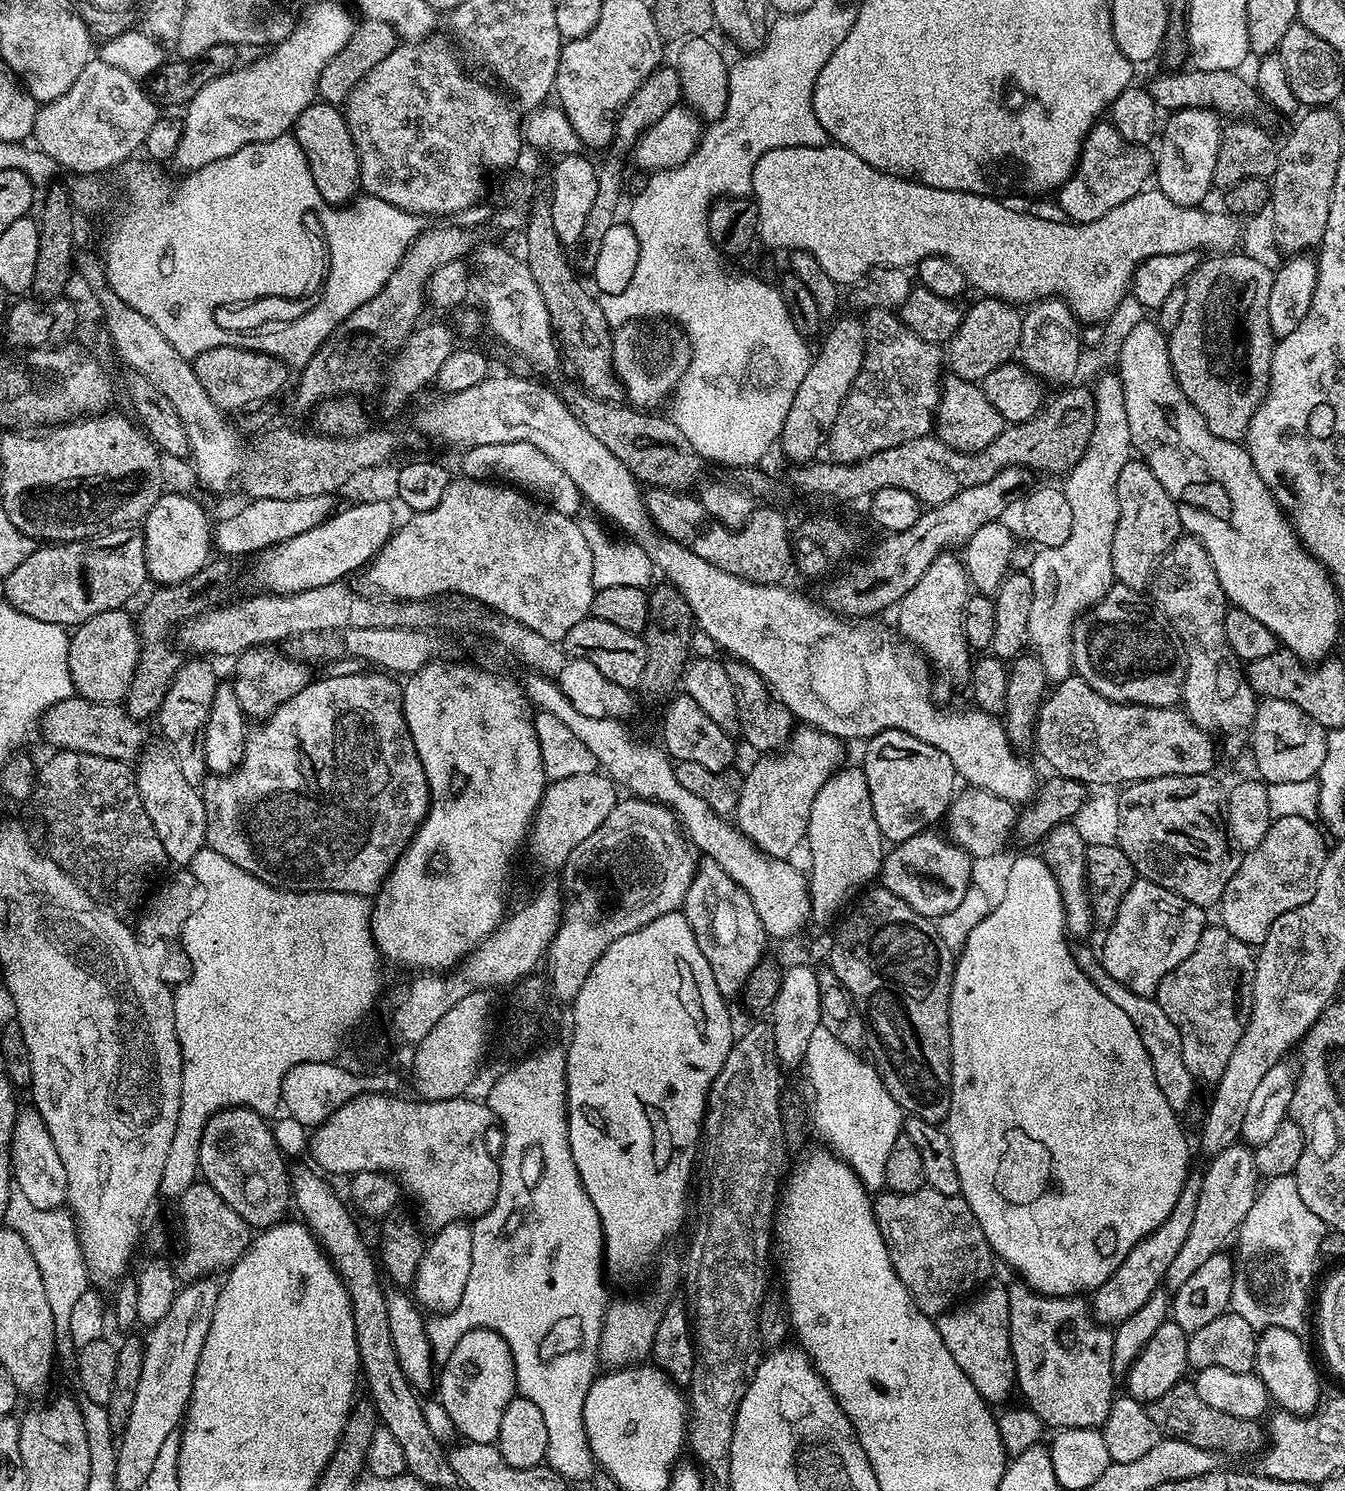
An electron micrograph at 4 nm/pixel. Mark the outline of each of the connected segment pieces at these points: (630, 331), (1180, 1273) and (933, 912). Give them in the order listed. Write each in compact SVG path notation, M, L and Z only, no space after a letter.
M629 322L619 325L612 335L612 368L620 379L620 386L627 403L639 410L656 410L675 392L682 374L692 357L692 347L683 328L675 322Z
M1237 1142L1207 1161L1208 1169L1202 1172L1198 1207L1194 1209L1190 1234L1187 1235L1186 1242L1182 1242L1174 1262L1170 1262L1170 1270L1166 1270L1164 1275L1169 1289L1180 1288L1182 1282L1186 1282L1186 1278L1191 1278L1194 1270L1198 1270L1198 1266L1205 1264L1211 1256L1217 1255L1223 1249L1220 1247L1227 1240L1229 1243L1240 1231L1240 1223L1246 1218L1258 1195L1258 1177L1252 1154L1251 1147Z
M929 830L919 832L914 838L906 838L906 842L895 845L885 855L879 874L883 888L902 898L902 902L906 902L906 906L918 914L929 918L939 918L957 909L962 898L966 897L968 888L974 884L973 857L941 836L936 830Z

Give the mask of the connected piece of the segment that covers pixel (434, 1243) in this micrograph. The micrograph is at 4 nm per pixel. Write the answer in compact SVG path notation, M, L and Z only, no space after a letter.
M463 1220L450 1222L435 1229L433 1236L436 1237L427 1241L424 1257L420 1259L416 1279L410 1288L417 1305L425 1313L447 1314L455 1310L458 1302L462 1302L462 1290L466 1290L466 1278L470 1278L470 1262L474 1250L472 1224Z

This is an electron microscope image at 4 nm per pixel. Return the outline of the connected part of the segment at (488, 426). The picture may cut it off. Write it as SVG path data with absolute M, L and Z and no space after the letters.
M496 374L489 375L487 380L478 382L478 386L470 386L470 390L458 390L457 392L440 398L444 400L438 401L437 404L430 405L429 408L421 414L421 430L424 431L430 439L437 440L440 444L453 444L454 447L460 448L459 450L477 448L478 446L494 446L495 444L505 444L506 442L530 442L530 446L538 446L538 450L542 450L542 454L546 454L546 458L550 458L550 462L554 462L563 472L570 474L570 482L574 482L574 486L578 486L581 497L583 497L587 503L589 500L602 515L609 516L609 518L628 535L625 537L631 538L635 543L639 544L641 550L650 558L653 569L655 569L659 575L661 572L661 574L664 575L661 577L663 577L667 583L671 584L673 588L677 588L678 591L680 591L682 598L686 598L686 602L690 606L695 627L699 629L699 631L701 628L718 647L725 648L725 650L729 652L727 655L731 657L731 659L740 660L746 666L753 668L753 670L768 683L768 691L772 693L773 697L779 700L780 705L785 708L787 712L792 713L793 717L795 717L801 725L817 728L845 742L851 742L851 740L867 742L880 732L885 732L886 730L902 730L906 734L910 734L914 738L918 738L922 742L926 742L930 746L942 750L942 754L946 754L946 758L950 758L950 762L954 762L956 775L965 785L981 788L990 794L998 794L998 798L1010 800L1017 806L1023 805L1036 795L1038 789L1036 772L1020 757L1023 755L1018 754L1017 749L1012 747L1008 739L1008 732L997 717L981 712L980 709L975 706L967 706L968 708L962 709L961 712L943 712L943 710L932 701L932 696L928 693L928 672L930 673L930 664L923 655L917 654L912 650L908 650L908 653L904 653L903 650L900 649L901 641L899 639L896 639L897 641L891 640L882 629L875 628L872 622L853 622L851 619L838 616L836 613L828 611L823 603L816 601L815 604L814 601L807 600L802 593L791 592L790 589L784 588L785 586L781 586L780 584L752 584L749 580L742 580L734 574L726 574L726 570L718 570L718 566L710 566L710 562L706 562L706 558L698 558L698 554L686 550L686 546L674 542L657 529L656 525L652 523L652 516L648 513L645 497L643 495L640 497L640 490L642 490L641 485L635 477L632 476L630 470L628 470L606 446L598 442L598 439L594 438L593 434L590 434L590 431L586 430L582 422L580 422L564 404L557 391L552 389L551 392L546 385L539 384L541 381L536 378L514 377L509 374L501 375L502 376L496 376Z

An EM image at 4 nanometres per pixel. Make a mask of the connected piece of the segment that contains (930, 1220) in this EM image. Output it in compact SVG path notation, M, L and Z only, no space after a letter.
M927 1186L910 1194L884 1190L875 1197L874 1207L890 1262L920 1312L941 1316L965 1294L993 1279L992 1247L963 1196L938 1194Z

